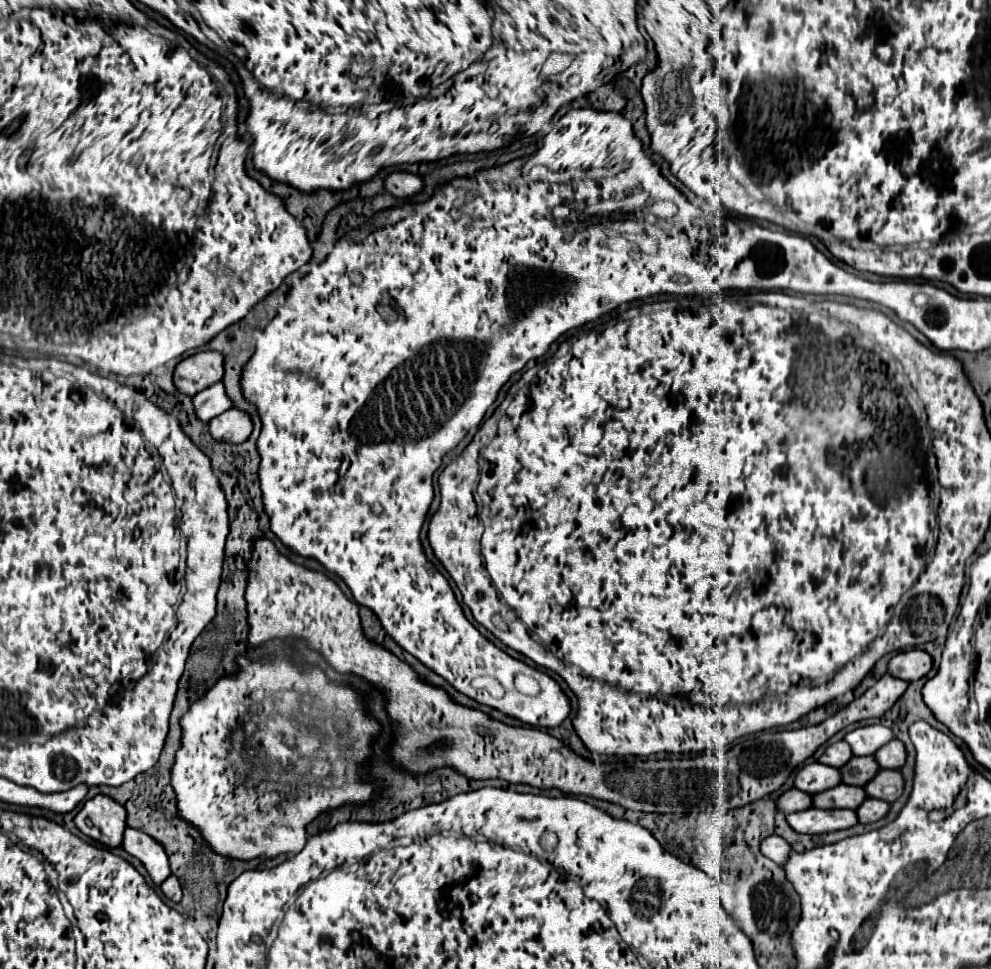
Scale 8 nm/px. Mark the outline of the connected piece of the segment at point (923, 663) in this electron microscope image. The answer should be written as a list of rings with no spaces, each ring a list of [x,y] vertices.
[[[920,649],[902,651],[888,661],[888,673],[902,681],[922,679],[930,671],[930,667],[932,667],[932,657]]]

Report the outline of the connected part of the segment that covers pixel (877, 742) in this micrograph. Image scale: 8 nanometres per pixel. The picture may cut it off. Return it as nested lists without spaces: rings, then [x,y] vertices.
[[[870,725],[870,727],[858,727],[850,733],[846,733],[844,741],[852,747],[854,755],[874,755],[882,745],[892,741],[894,735],[884,725]]]

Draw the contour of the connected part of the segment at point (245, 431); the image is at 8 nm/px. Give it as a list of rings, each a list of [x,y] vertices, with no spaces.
[[[228,409],[226,413],[210,421],[210,435],[222,443],[242,443],[252,433],[252,421],[246,413],[238,409]]]

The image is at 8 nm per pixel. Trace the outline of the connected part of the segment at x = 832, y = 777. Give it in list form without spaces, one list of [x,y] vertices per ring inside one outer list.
[[[818,761],[804,765],[794,777],[794,787],[804,793],[810,793],[810,795],[814,795],[818,791],[826,791],[830,787],[836,787],[838,783],[840,783],[838,769],[822,765]]]

